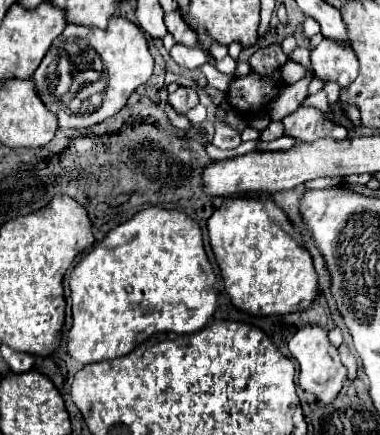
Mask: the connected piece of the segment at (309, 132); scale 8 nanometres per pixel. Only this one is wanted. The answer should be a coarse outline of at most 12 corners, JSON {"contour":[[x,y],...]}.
{"contour":[[296,110],[284,134],[302,142],[346,138],[346,128],[320,110]]}

